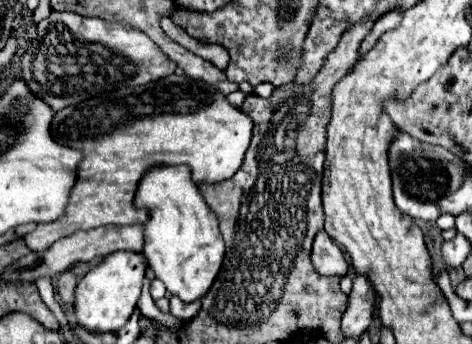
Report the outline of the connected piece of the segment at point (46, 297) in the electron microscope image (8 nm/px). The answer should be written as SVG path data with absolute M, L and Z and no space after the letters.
M40 278L40 280L36 280L36 286L38 286L38 290L40 290L40 296L42 296L44 304L46 304L46 306L56 314L56 318L62 322L62 318L66 318L66 316L64 316L64 310L60 308L60 304L54 300L54 286L52 286L52 280Z

